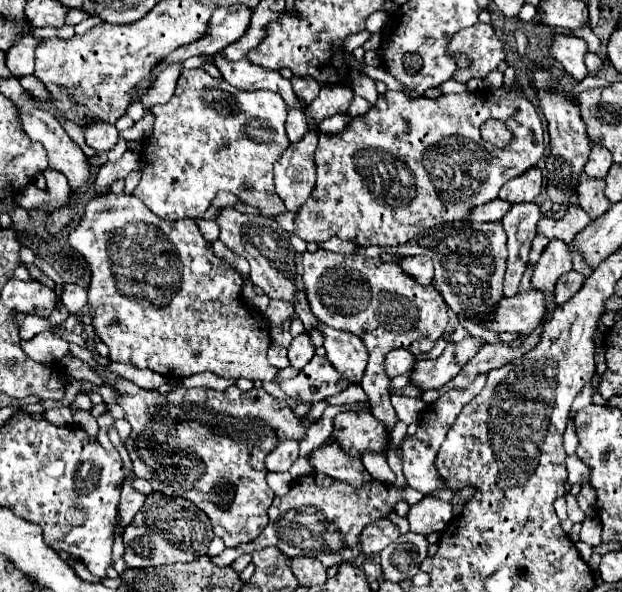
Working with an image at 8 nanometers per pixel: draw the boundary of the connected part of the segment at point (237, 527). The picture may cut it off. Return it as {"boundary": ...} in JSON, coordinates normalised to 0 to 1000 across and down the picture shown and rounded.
{"boundary":[[[167,635],[167,649],[180,649],[196,669],[190,682],[203,696],[203,709],[212,720],[212,733],[203,743],[203,760],[215,784],[215,801],[244,818],[251,831],[270,838],[296,838],[328,861],[341,882],[344,902],[360,912],[363,926],[376,926],[392,916],[405,916],[431,885],[431,858],[441,845],[441,831],[428,818],[424,774],[460,743],[489,743],[492,720],[486,706],[473,699],[460,676],[447,676],[424,655],[405,655],[383,676],[367,676],[360,662],[341,655],[283,655],[273,666],[254,666],[251,659],[232,659],[206,642],[186,635]]]}

